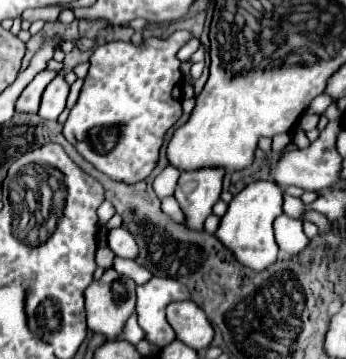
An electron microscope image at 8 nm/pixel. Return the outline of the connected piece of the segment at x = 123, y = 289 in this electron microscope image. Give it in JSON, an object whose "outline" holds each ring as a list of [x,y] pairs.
{"outline":[[[107,270],[101,280],[87,288],[85,310],[89,330],[115,338],[135,312],[135,282],[115,270]]]}

